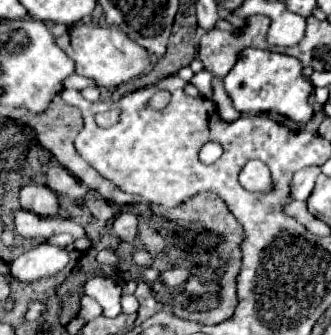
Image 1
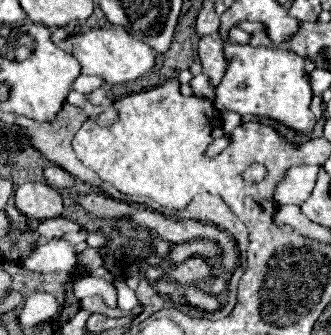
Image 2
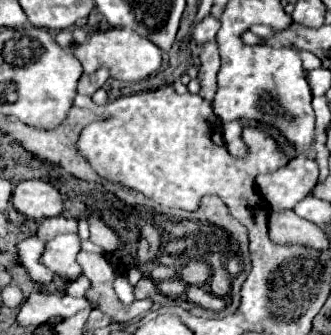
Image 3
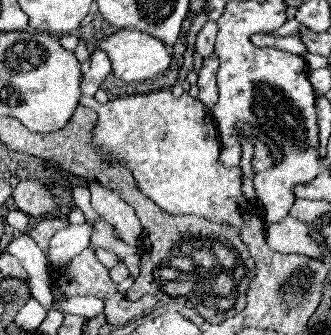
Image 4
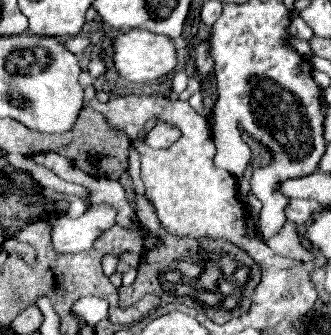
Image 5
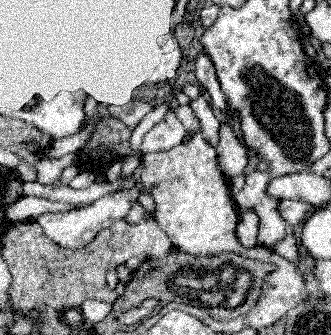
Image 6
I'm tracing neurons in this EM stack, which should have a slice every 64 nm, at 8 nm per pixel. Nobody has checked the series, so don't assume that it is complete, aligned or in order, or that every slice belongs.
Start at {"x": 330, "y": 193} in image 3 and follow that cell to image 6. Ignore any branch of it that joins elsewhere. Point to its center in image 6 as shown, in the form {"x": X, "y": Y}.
{"x": 305, "y": 187}

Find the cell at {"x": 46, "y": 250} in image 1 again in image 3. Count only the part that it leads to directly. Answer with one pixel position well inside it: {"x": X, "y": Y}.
{"x": 64, "y": 250}

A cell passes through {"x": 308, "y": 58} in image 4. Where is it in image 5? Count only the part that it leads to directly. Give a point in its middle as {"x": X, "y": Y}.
{"x": 319, "y": 63}

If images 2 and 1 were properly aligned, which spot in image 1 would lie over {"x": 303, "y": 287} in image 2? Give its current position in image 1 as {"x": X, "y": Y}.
{"x": 303, "y": 287}

